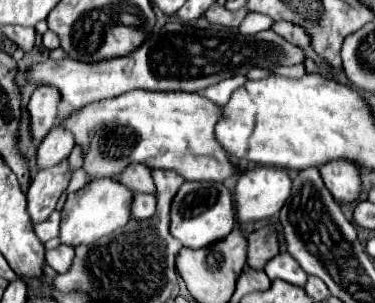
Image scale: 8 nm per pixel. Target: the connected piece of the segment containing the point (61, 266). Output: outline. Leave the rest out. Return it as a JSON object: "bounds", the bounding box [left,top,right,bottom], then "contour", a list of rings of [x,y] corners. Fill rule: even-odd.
{"bounds":[45,245,75,273],"contour":[[[59,245],[57,249],[51,249],[45,253],[47,265],[53,267],[57,273],[65,273],[69,269],[73,257],[75,257],[75,249],[71,245]]]}

